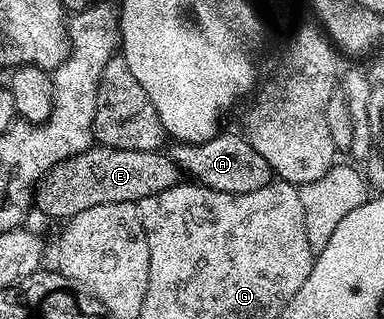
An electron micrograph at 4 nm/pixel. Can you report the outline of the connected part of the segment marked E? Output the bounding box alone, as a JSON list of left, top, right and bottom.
[33,144,183,220]

